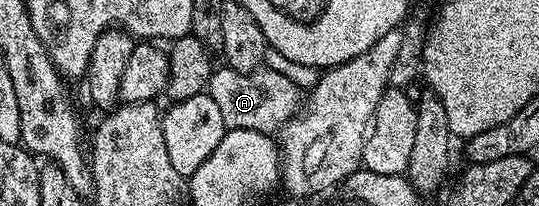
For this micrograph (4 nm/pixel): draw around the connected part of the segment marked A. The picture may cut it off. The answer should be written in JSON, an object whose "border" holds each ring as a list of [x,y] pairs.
{"border":[[[227,66],[219,67],[213,71],[207,91],[218,103],[227,129],[258,130],[268,135],[279,131],[301,109],[304,98],[302,90],[294,86],[290,78],[267,66],[258,67],[250,73],[234,71]]]}

